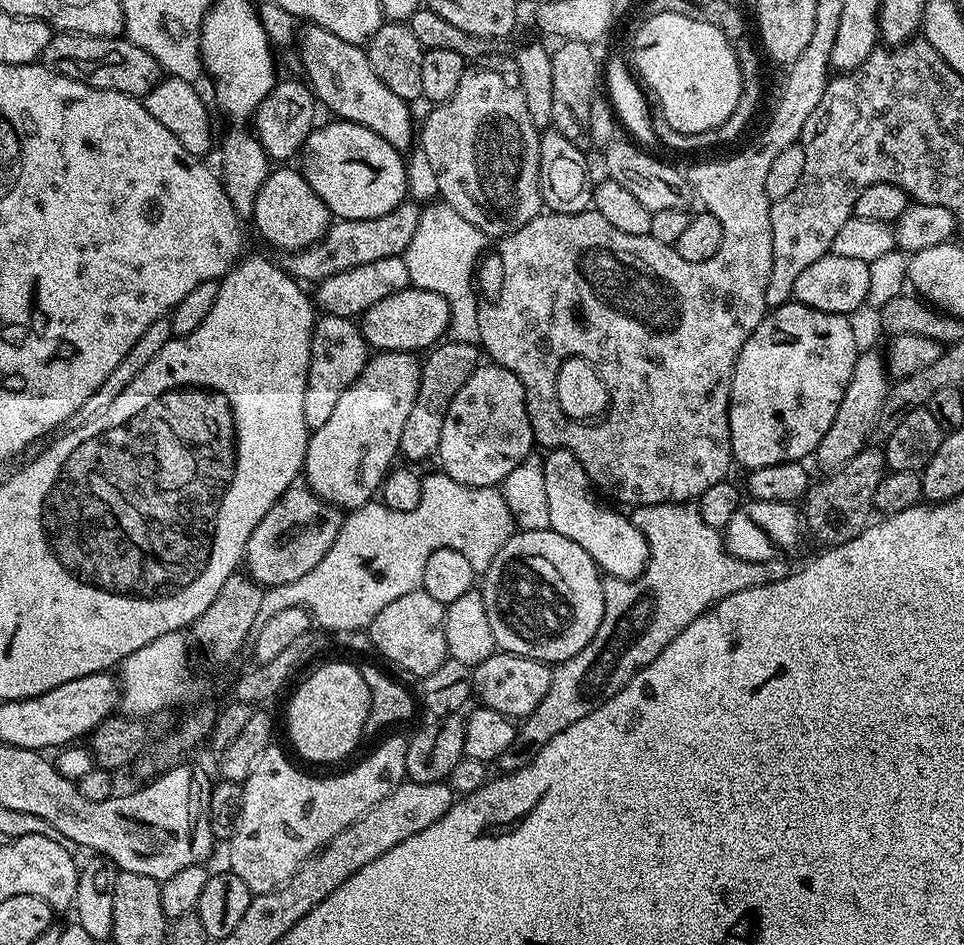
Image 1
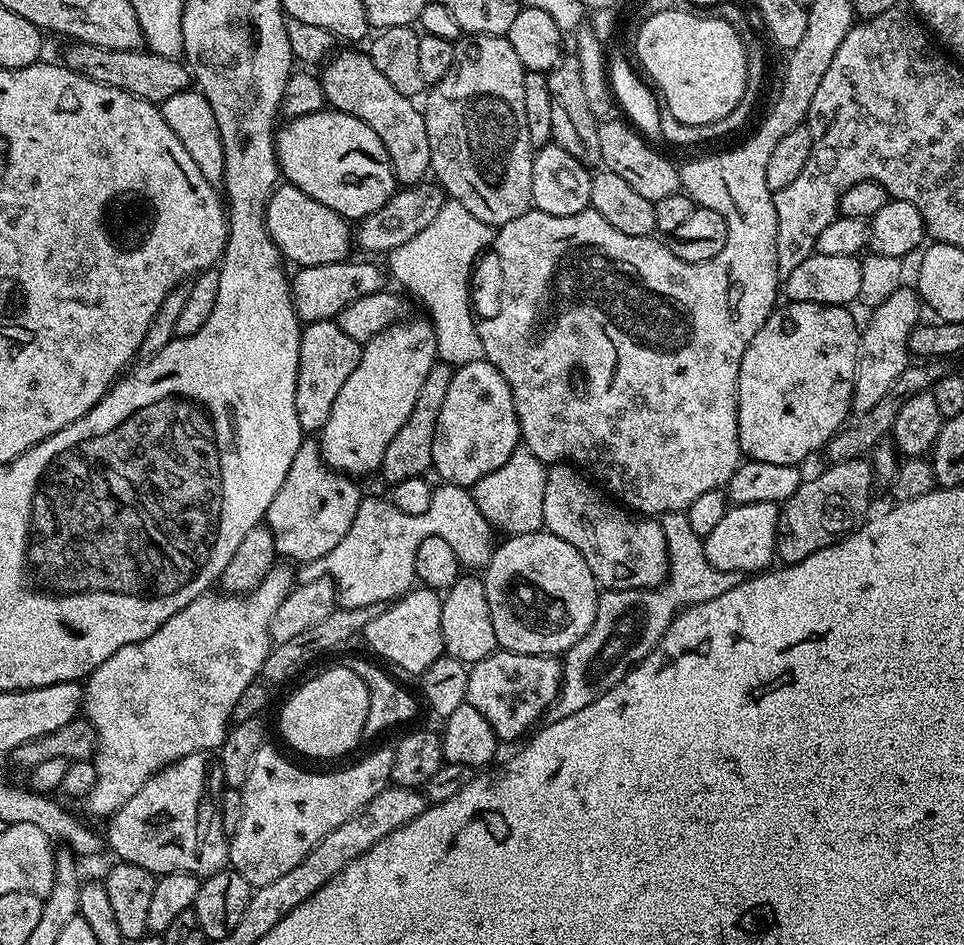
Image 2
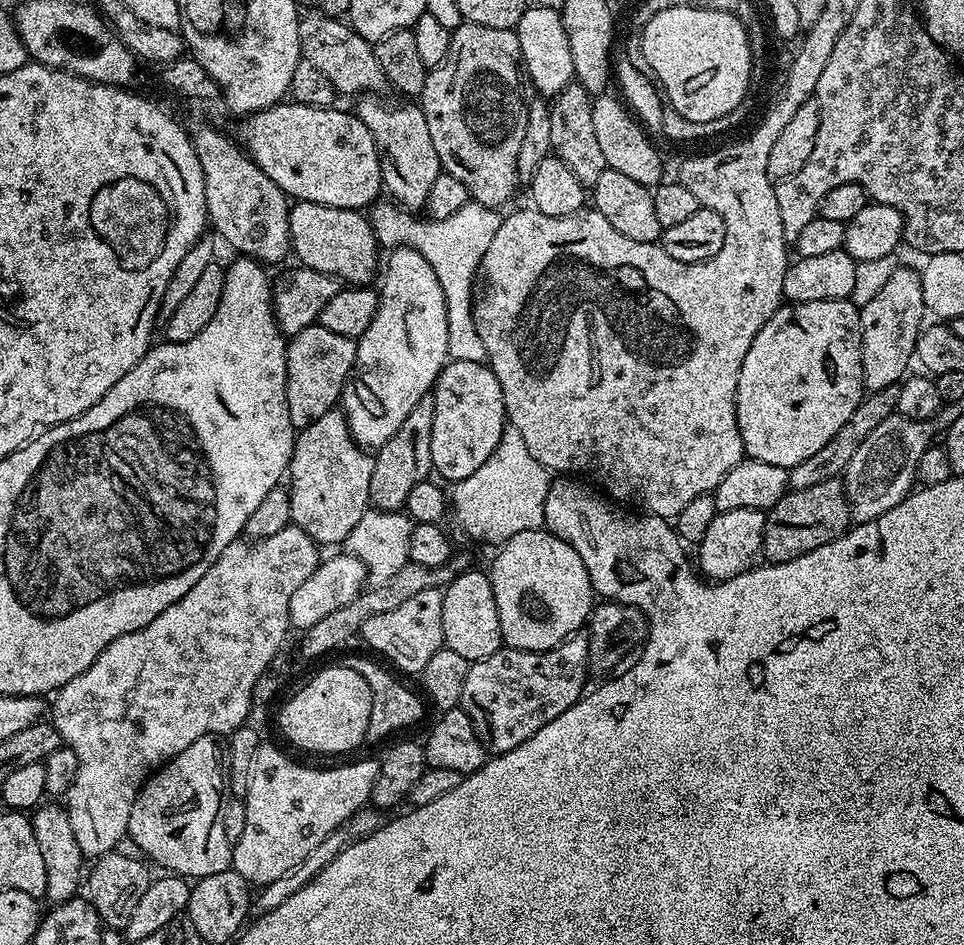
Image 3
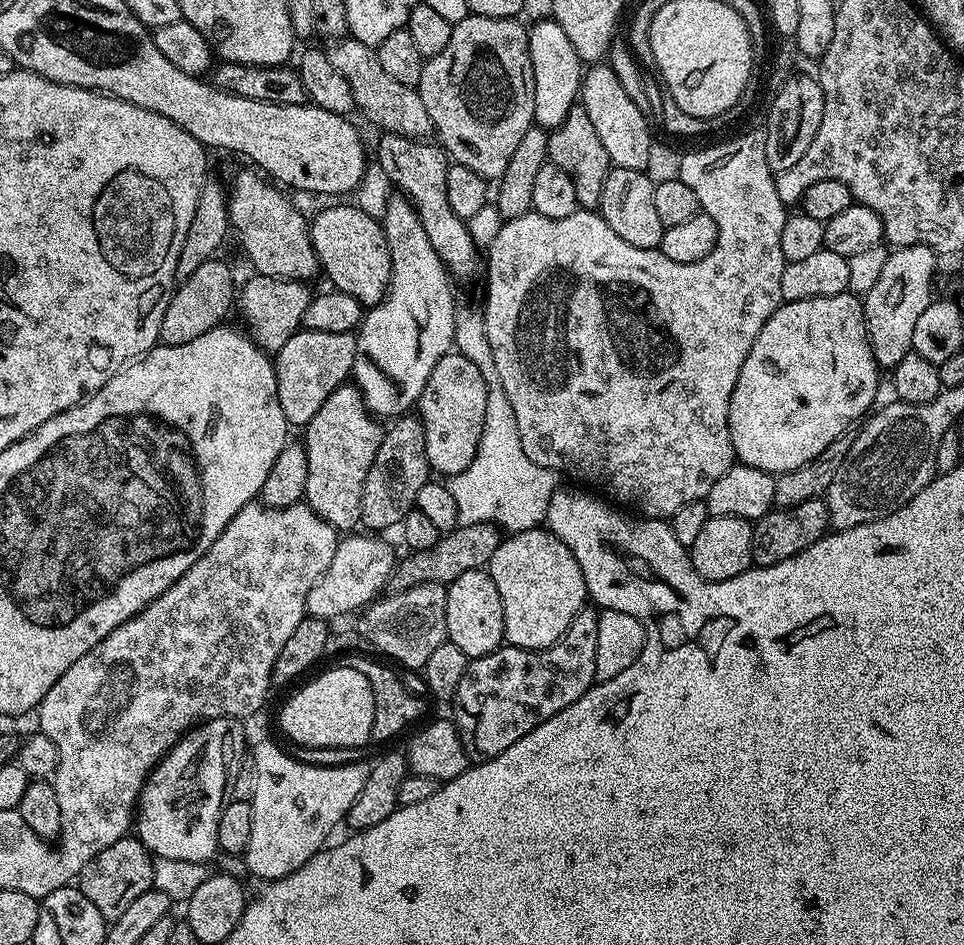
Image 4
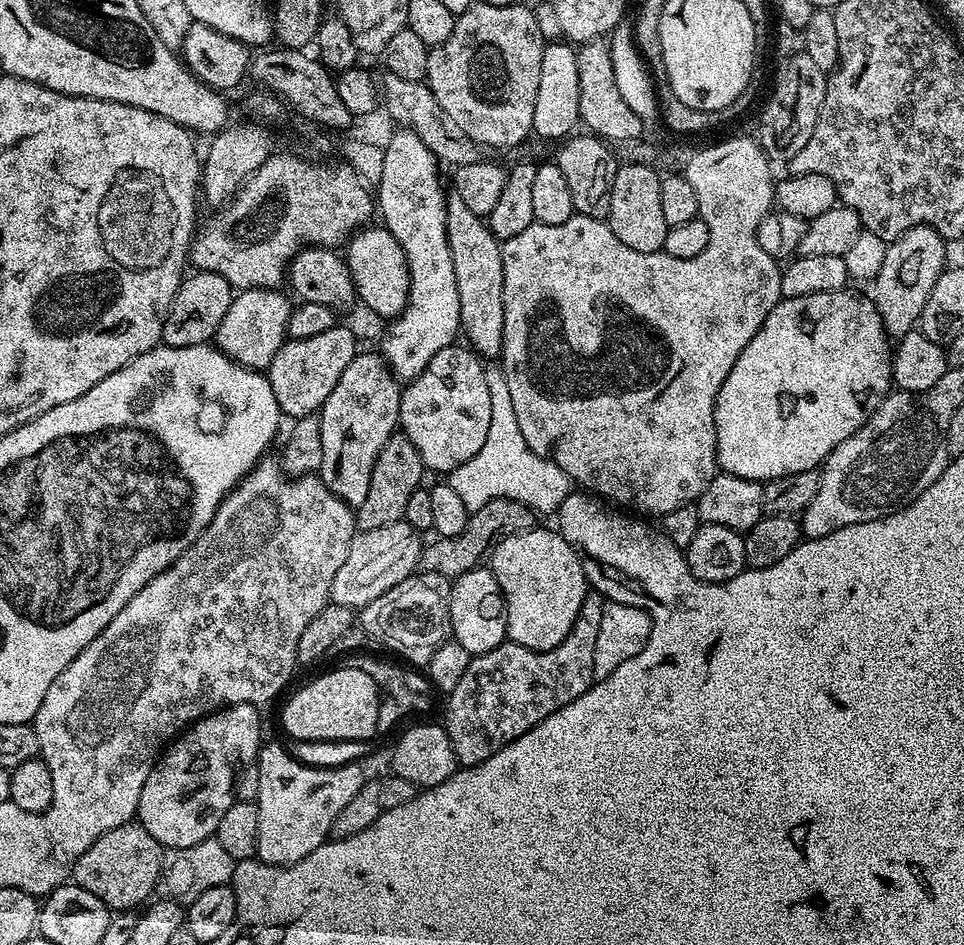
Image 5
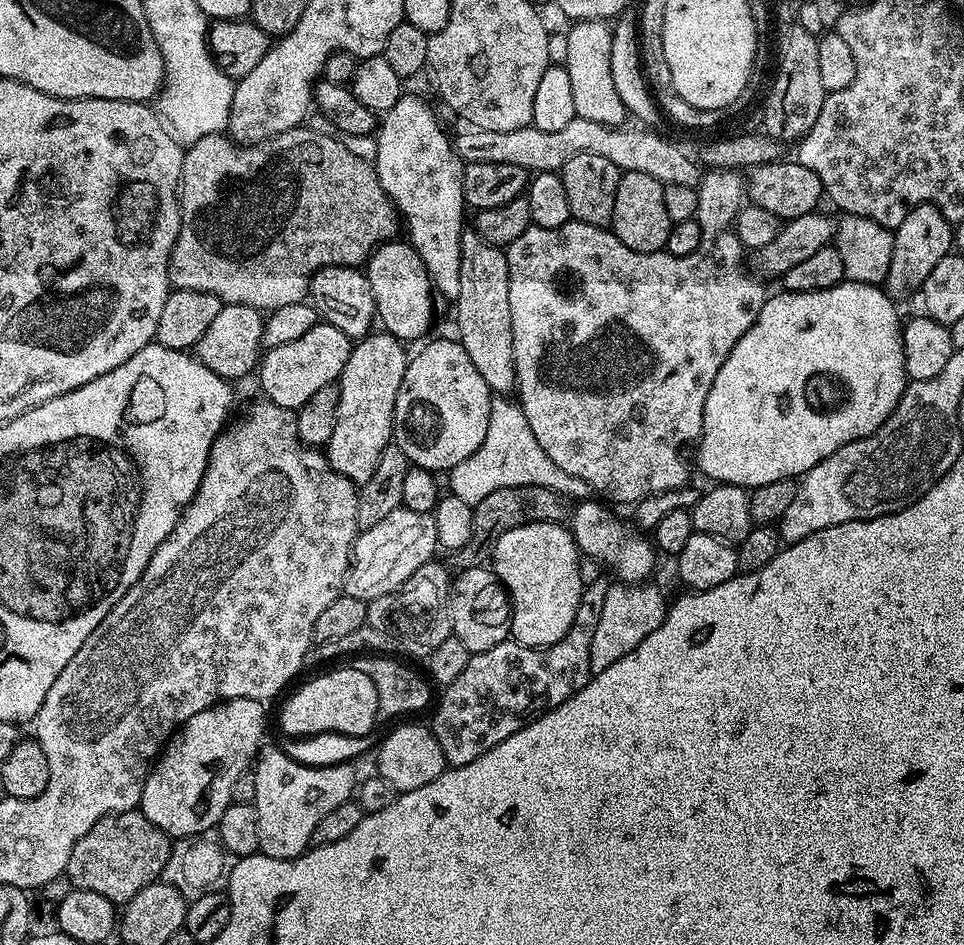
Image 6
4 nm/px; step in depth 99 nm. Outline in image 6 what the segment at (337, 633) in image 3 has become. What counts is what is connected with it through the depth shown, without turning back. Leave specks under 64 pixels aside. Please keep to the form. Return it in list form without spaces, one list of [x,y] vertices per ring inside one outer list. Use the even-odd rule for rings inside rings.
[[[518,486],[517,488],[503,488],[502,490],[494,490],[494,494],[490,494],[487,498],[482,498],[482,502],[478,502],[472,509],[472,533],[470,534],[470,542],[466,542],[466,546],[455,549],[454,556],[460,563],[461,569],[479,568],[487,565],[492,558],[492,547],[498,542],[498,538],[502,538],[502,534],[506,534],[506,530],[514,530],[514,526],[522,526],[523,524],[532,524],[534,522],[564,522],[569,519],[570,504],[565,497],[554,490],[548,490],[546,486]]]

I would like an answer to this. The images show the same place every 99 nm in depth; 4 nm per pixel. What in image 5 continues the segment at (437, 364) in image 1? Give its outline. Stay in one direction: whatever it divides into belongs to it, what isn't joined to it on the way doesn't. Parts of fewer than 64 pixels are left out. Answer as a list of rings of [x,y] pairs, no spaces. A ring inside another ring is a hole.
[[[399,430],[386,438],[386,446],[378,450],[378,458],[374,462],[374,474],[370,474],[370,490],[362,506],[354,510],[357,529],[362,532],[378,530],[378,526],[390,526],[402,520],[410,502],[410,494],[422,487],[424,476],[426,469],[418,450],[414,450],[414,442],[410,442],[410,438],[406,438],[406,434]]]

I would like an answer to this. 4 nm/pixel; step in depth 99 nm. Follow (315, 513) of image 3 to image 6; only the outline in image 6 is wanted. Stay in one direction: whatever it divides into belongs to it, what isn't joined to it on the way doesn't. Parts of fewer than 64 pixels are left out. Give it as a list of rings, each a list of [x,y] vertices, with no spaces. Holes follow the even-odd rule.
[[[383,330],[373,331],[353,343],[350,358],[346,358],[346,366],[340,375],[340,401],[326,455],[328,464],[357,486],[370,482],[378,467],[378,458],[382,458],[382,450],[393,443],[394,406],[410,359],[410,352],[404,348],[407,347],[397,336]]]

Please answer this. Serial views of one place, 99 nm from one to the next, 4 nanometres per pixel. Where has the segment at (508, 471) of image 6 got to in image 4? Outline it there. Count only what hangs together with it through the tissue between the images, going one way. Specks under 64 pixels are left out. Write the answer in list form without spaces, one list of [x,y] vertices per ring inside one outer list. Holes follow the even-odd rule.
[[[457,307],[456,321],[454,322],[454,348],[470,358],[478,370],[482,370],[482,378],[488,387],[486,394],[486,418],[482,426],[482,434],[478,442],[478,450],[474,454],[474,462],[466,466],[458,474],[447,477],[446,483],[454,503],[458,506],[458,518],[460,524],[494,524],[505,533],[525,532],[531,528],[539,528],[545,523],[550,498],[558,487],[557,473],[546,466],[538,466],[522,450],[522,438],[518,438],[518,422],[514,419],[514,409],[510,407],[510,401],[502,390],[502,381],[498,378],[498,369],[494,366],[494,354],[490,354],[490,342],[486,339],[486,326],[484,317],[479,311],[472,308]]]

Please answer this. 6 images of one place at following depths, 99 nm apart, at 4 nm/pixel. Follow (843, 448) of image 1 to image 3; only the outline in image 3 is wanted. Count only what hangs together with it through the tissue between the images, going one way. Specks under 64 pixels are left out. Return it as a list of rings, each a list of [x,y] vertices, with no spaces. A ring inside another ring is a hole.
[[[896,267],[886,286],[882,286],[882,290],[860,308],[862,374],[868,392],[881,392],[883,388],[899,385],[909,371],[908,363],[913,363],[916,343],[926,324],[920,275],[916,268]]]

